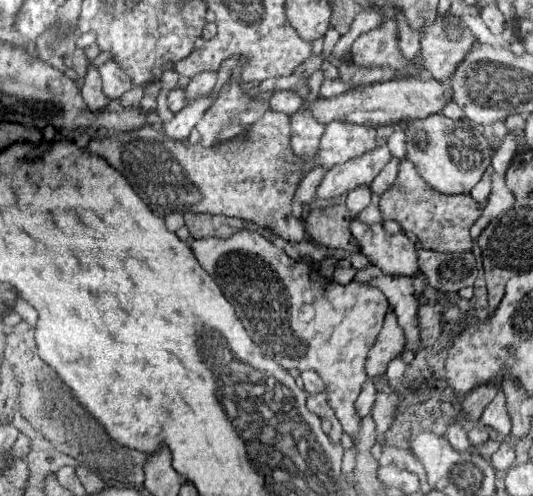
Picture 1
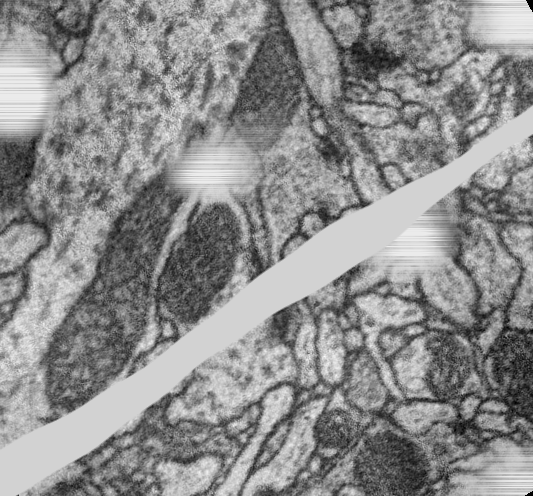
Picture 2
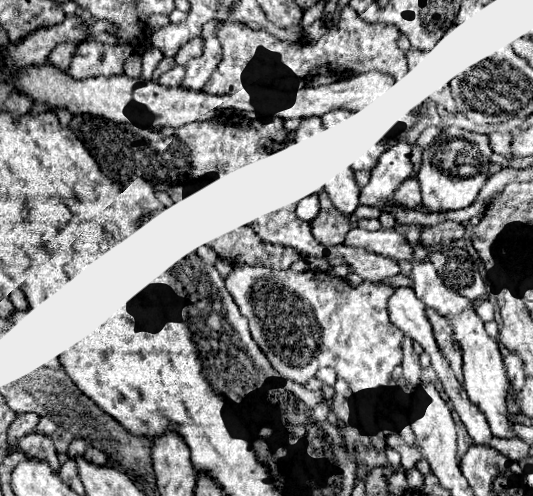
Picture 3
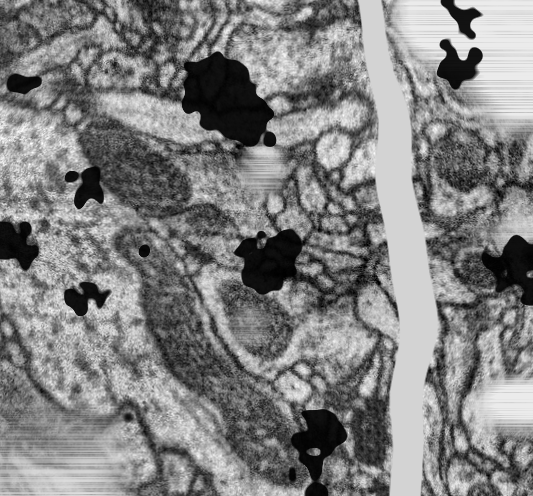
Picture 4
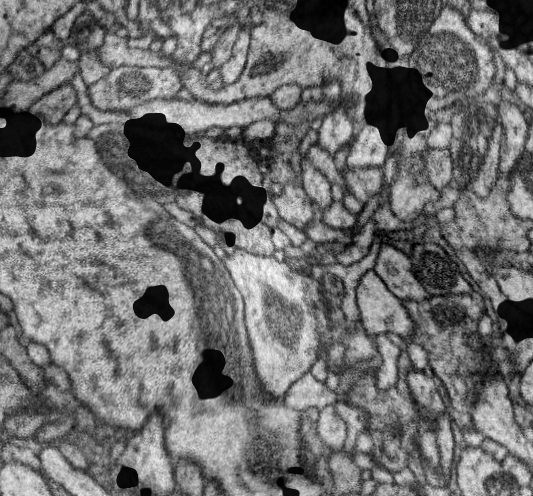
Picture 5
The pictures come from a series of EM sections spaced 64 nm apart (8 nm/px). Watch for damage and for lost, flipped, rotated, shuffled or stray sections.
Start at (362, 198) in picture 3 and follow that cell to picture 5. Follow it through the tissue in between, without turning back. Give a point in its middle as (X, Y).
(373, 144)

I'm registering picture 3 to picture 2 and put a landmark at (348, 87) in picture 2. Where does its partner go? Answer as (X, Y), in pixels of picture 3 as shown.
(154, 86)

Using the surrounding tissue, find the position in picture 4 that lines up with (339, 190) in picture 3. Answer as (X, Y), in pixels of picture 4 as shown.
(307, 189)

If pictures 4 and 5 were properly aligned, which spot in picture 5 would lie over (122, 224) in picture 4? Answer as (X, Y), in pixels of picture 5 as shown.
(146, 217)

